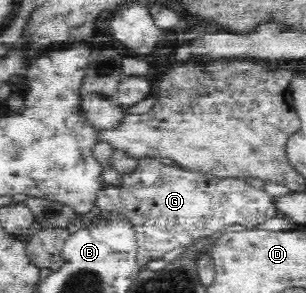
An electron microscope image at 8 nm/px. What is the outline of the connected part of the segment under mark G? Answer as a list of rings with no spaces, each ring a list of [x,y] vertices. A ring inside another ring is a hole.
[[[138,158],[139,165],[125,175],[121,187],[104,186],[96,195],[101,214],[118,209],[128,216],[138,235],[138,263],[145,267],[152,259],[164,257],[176,247],[210,237],[218,231],[256,227],[278,216],[274,198],[250,185],[242,177],[217,177],[176,164],[164,165],[161,158]]]

